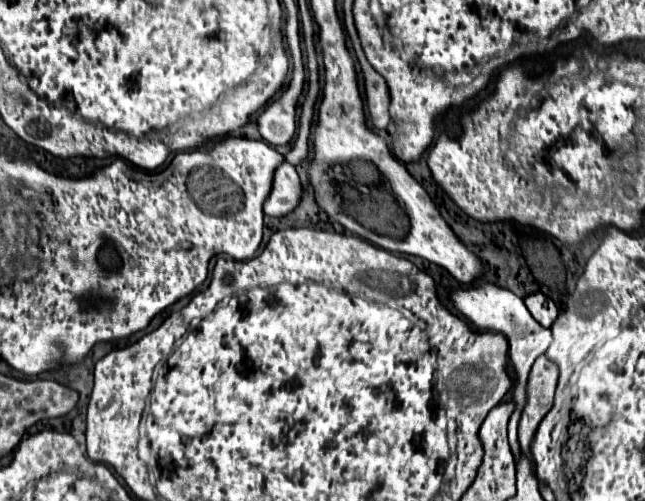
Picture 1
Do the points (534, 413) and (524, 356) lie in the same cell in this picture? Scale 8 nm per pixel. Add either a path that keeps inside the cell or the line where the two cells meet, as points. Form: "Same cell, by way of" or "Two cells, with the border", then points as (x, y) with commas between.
Two cells, with the border (521, 416), (525, 406), (528, 404), (528, 379), (531, 368), (535, 360), (541, 354), (546, 353)

